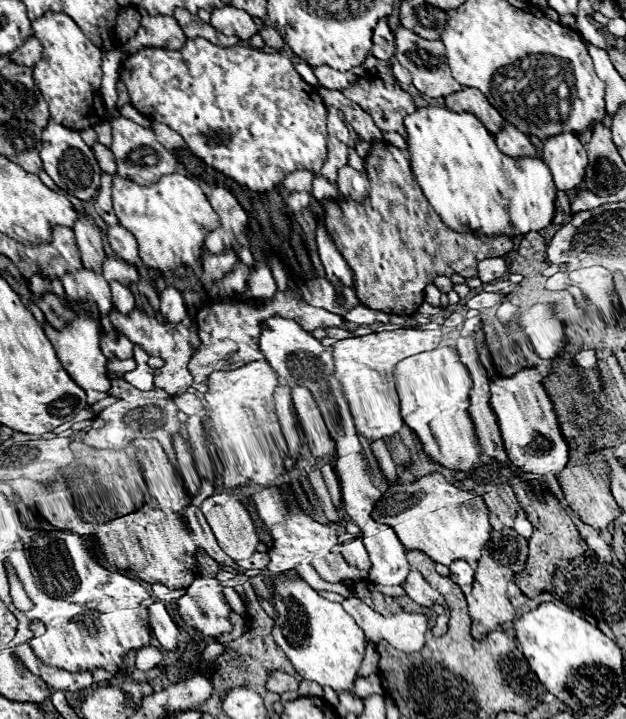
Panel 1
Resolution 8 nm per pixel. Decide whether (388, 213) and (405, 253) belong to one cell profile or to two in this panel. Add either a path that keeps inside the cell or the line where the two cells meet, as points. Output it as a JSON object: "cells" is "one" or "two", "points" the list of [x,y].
{"cells":"one","points":[[400,245]]}

